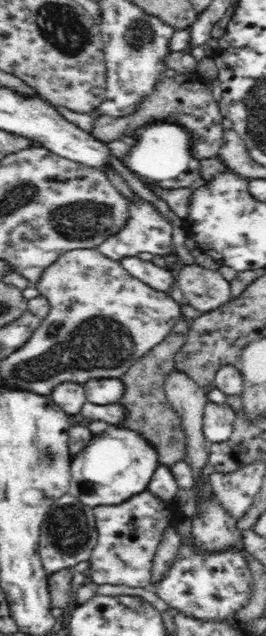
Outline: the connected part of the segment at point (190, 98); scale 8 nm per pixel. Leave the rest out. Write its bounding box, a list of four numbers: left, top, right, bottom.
[91,76,230,184]

